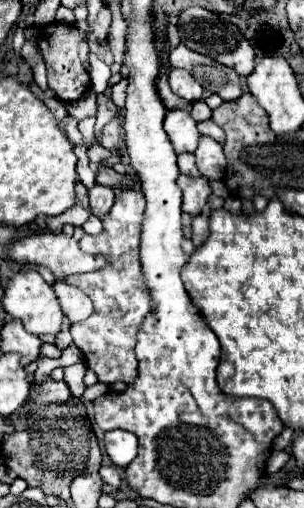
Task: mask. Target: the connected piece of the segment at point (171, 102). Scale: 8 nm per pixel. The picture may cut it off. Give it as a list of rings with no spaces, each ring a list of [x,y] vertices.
[[[161,68],[161,74],[159,74],[157,84],[159,84],[159,94],[161,94],[161,100],[165,102],[165,106],[167,106],[169,110],[171,110],[171,108],[187,108],[187,106],[191,106],[193,102],[185,102],[183,98],[179,98],[179,96],[175,96],[175,94],[171,92],[167,78],[169,78],[167,72]]]

